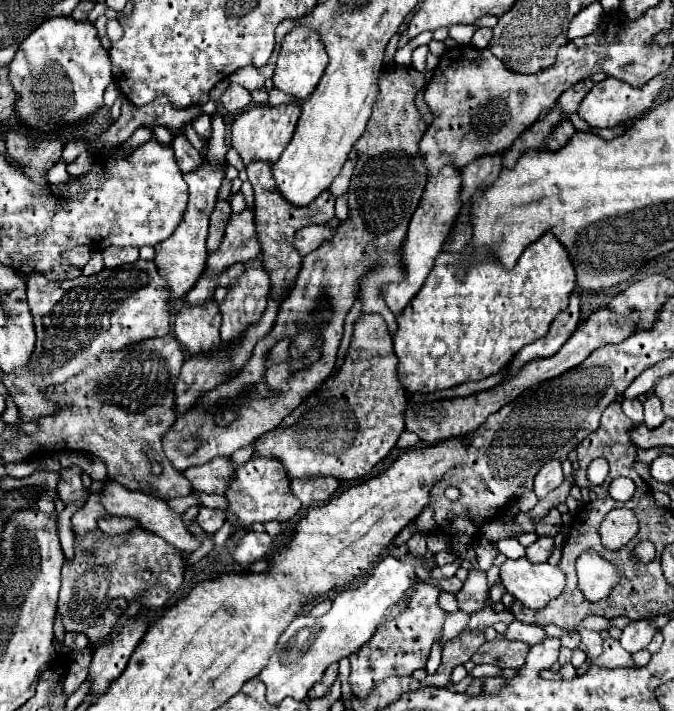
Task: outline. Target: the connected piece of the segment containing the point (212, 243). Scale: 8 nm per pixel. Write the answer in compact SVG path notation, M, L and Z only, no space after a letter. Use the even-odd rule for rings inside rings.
M217 201L213 213L211 213L211 221L209 221L209 235L207 235L207 249L209 253L213 253L213 249L219 247L221 237L225 233L225 225L227 219L231 215L231 207L227 201Z

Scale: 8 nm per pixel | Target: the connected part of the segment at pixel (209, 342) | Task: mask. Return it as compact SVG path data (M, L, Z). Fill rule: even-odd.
M213 299L203 307L181 307L173 323L175 339L189 355L215 351L221 345L219 327L221 313Z

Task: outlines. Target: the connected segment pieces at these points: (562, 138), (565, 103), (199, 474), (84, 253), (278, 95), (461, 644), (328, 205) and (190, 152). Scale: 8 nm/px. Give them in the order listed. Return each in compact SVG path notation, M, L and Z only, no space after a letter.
M571 121L559 123L559 125L555 127L555 131L551 133L551 137L549 137L549 149L551 149L551 151L561 149L563 145L569 143L569 139L571 139L573 135L575 135L575 127L571 125Z
M583 79L583 81L579 81L575 87L567 89L567 91L559 97L557 107L561 107L561 111L563 111L563 119L567 119L569 113L575 113L575 111L577 111L579 103L583 101L583 97L585 97L585 93L591 89L591 85L593 85L591 79Z
M217 457L201 467L189 467L183 471L185 479L189 479L191 487L201 493L217 493L223 495L229 479L233 477L235 469L231 467L231 459Z
M73 247L65 251L65 259L73 265L73 267L83 267L89 259L91 259L91 249L89 247Z
M273 89L273 91L269 93L269 105L271 105L271 107L277 107L277 105L281 105L281 103L297 103L297 99L281 93L279 89Z
M465 633L461 637L455 637L455 639L447 641L445 647L442 648L442 662L440 665L440 668L444 669L437 671L433 685L435 687L445 687L445 683L450 680L451 669L455 665L463 665L465 661L469 661L471 655L481 647L481 643L485 643L485 637L479 635L479 633Z
M253 161L251 167L245 169L249 183L253 185L255 191L255 225L257 225L257 237L261 246L261 254L263 254L263 263L269 274L271 281L271 297L275 301L281 301L295 285L295 279L301 271L301 255L297 253L293 241L295 241L295 233L301 227L307 225L319 225L319 223L329 223L335 217L335 197L325 191L321 193L321 197L317 197L317 201L309 203L307 207L295 207L289 205L281 193L277 191L273 177L271 177L271 165L269 163L261 163L261 161Z
M175 135L171 147L175 151L175 161L177 161L181 173L191 173L195 169L201 169L205 159L201 157L199 151L195 151L195 147L191 147L191 143L185 139L185 135Z

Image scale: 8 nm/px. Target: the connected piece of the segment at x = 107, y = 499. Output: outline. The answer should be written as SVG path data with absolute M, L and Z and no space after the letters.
M105 481L105 487L103 487L103 495L101 495L101 503L103 507L115 515L115 517L129 517L129 519L135 519L141 527L149 529L151 533L157 533L159 537L163 537L169 545L173 545L175 549L179 549L181 553L193 553L195 549L201 547L201 539L195 537L183 523L181 515L175 513L173 509L169 509L167 501L163 499L155 499L155 497L149 497L145 493L139 493L139 491L129 491L125 489L123 485L115 483L115 481Z

